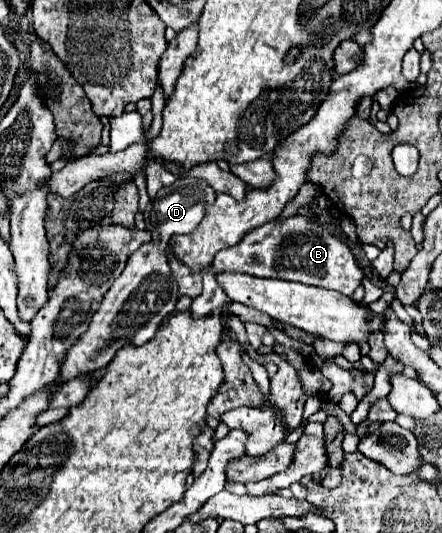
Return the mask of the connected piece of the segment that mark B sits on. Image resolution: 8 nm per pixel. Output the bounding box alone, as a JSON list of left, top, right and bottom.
[189,213,363,319]

